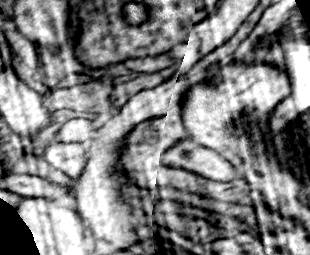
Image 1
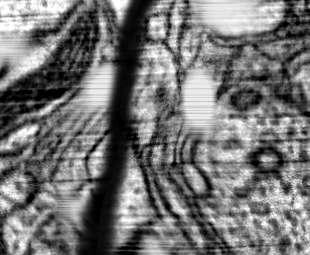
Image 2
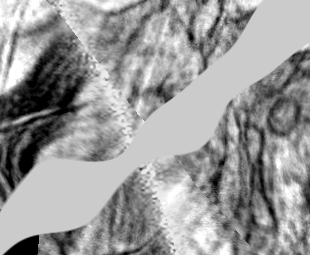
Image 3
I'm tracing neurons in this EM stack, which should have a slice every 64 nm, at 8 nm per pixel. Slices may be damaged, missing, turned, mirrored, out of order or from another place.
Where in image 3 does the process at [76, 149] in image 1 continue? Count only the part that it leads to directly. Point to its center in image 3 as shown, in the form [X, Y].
[187, 9]

